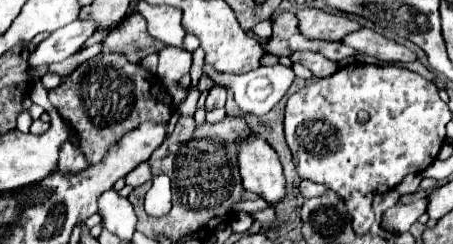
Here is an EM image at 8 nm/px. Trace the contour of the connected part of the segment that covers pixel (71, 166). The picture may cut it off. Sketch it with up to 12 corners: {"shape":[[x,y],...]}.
{"shape":[[65,142],[59,150],[63,172],[85,170],[89,164],[79,148]]}

